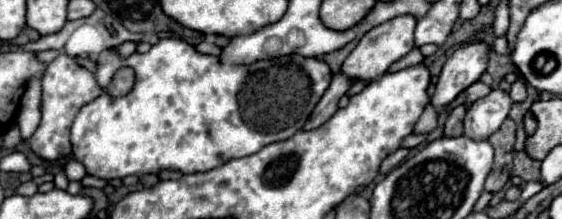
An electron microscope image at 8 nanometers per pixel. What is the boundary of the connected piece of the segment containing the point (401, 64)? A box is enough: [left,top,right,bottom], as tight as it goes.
[389,48,423,72]

